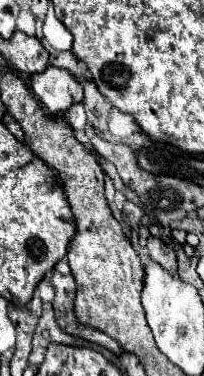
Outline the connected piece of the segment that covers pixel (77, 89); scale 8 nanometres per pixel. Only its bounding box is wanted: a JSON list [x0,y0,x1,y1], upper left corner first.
[30,66,84,116]

